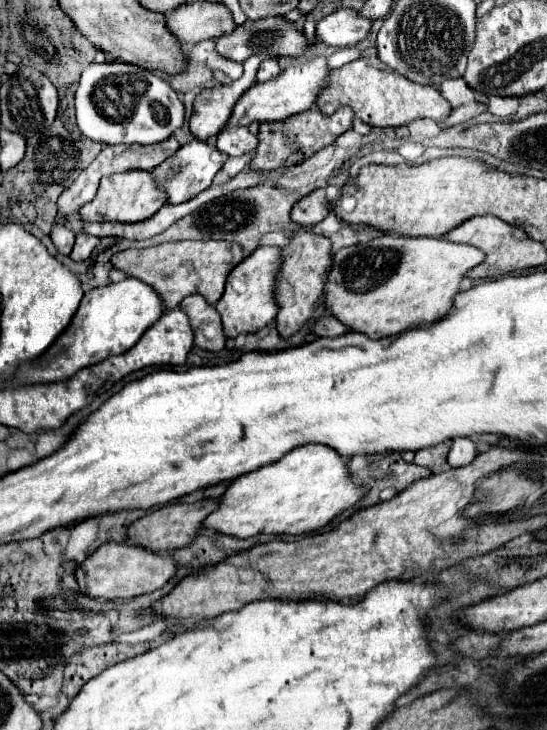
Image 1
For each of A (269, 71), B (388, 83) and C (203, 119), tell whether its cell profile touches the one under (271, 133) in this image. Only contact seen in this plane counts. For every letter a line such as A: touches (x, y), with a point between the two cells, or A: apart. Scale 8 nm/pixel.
A: apart
B: touches (336, 110)
C: apart

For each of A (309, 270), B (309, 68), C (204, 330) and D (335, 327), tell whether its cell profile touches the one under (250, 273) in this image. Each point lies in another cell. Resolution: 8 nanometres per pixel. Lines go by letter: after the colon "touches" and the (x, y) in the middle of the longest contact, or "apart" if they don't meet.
A: touches (277, 284)
B: apart
C: touches (221, 321)
D: apart

